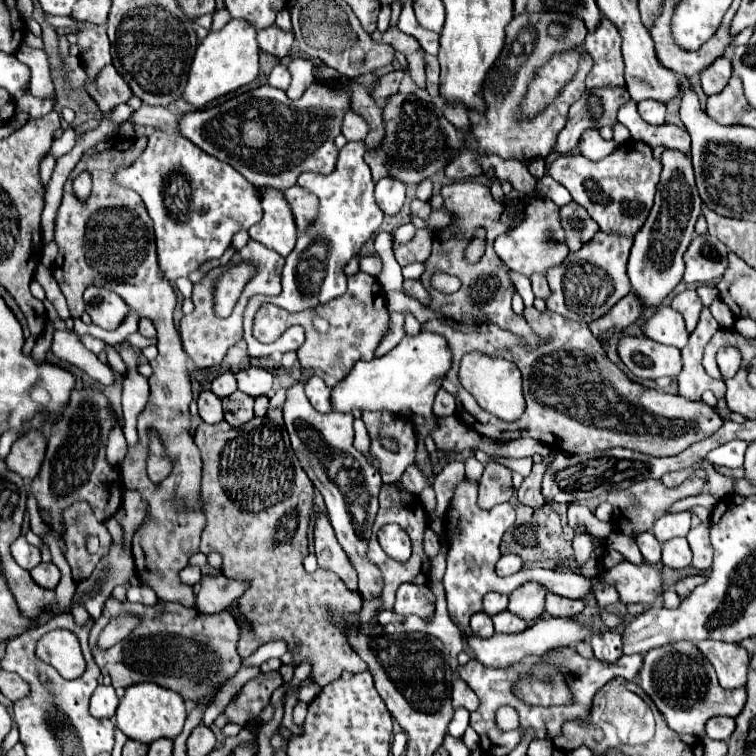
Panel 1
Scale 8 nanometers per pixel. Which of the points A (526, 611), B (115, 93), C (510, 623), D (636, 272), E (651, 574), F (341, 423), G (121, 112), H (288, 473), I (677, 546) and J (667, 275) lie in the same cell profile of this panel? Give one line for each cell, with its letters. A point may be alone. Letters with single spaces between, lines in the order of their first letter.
A
B
C
D J
E
F
G
H
I

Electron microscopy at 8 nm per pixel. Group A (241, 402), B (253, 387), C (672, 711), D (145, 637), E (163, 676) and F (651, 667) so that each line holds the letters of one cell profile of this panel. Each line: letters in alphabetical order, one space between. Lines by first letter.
A
B
C F
D E

